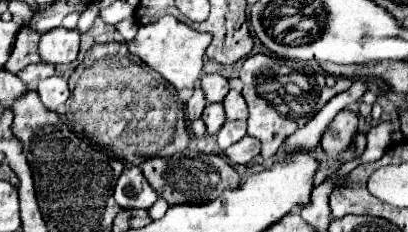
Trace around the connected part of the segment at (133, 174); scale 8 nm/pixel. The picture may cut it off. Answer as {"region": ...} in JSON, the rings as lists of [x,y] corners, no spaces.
{"region":[[[130,167],[120,175],[114,189],[114,199],[124,209],[150,209],[158,195],[144,179],[140,167]]]}

